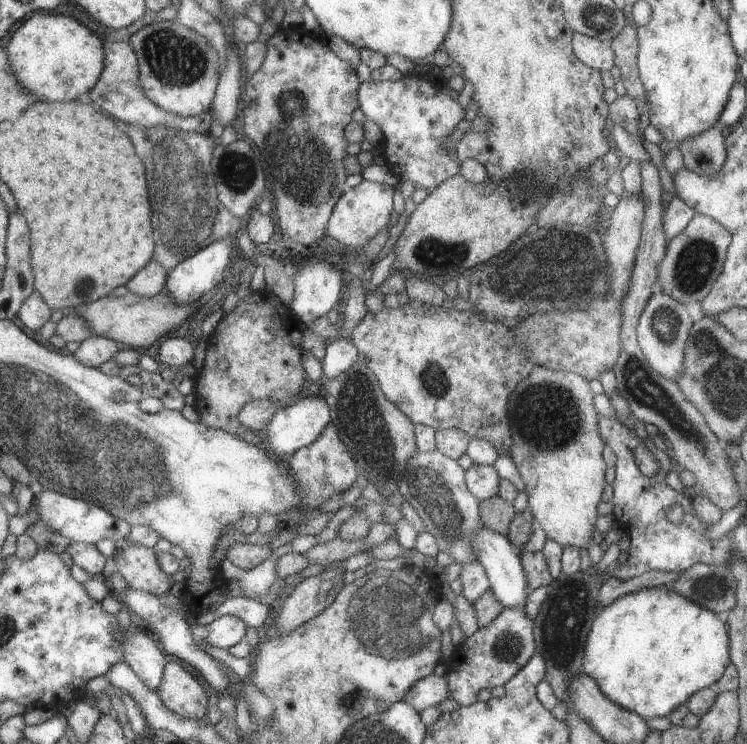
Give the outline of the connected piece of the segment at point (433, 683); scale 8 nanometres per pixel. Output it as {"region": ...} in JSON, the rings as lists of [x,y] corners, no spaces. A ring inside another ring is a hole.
{"region":[[[432,674],[418,680],[418,682],[414,682],[402,701],[410,704],[416,712],[421,713],[429,706],[438,706],[446,698],[450,698],[446,675],[440,677]]]}

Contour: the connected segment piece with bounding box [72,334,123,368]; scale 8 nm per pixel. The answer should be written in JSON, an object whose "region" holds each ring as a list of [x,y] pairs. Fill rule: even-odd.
{"region":[[[92,335],[80,343],[78,349],[72,354],[78,362],[90,368],[99,368],[101,364],[112,359],[123,347],[119,343],[105,336]]]}

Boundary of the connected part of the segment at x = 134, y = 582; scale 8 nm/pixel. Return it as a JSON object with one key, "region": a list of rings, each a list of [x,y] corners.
{"region":[[[127,541],[126,547],[118,548],[115,555],[107,558],[101,578],[108,580],[112,574],[120,574],[130,589],[156,596],[162,596],[171,589],[172,578],[158,564],[153,548],[144,548]]]}

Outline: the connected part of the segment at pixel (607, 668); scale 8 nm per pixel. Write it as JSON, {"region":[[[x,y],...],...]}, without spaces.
{"region":[[[672,585],[644,588],[616,598],[602,607],[592,622],[585,646],[583,671],[600,687],[602,694],[642,718],[662,718],[685,704],[698,690],[714,686],[731,662],[731,642],[723,616],[678,594]]]}

